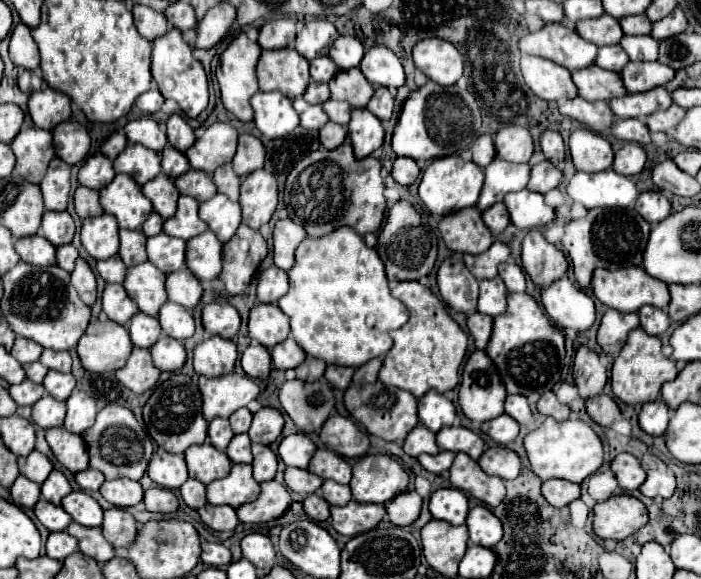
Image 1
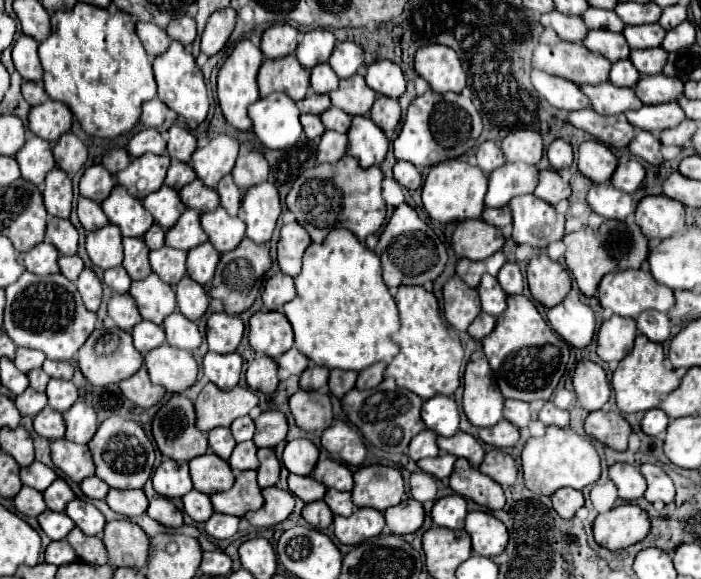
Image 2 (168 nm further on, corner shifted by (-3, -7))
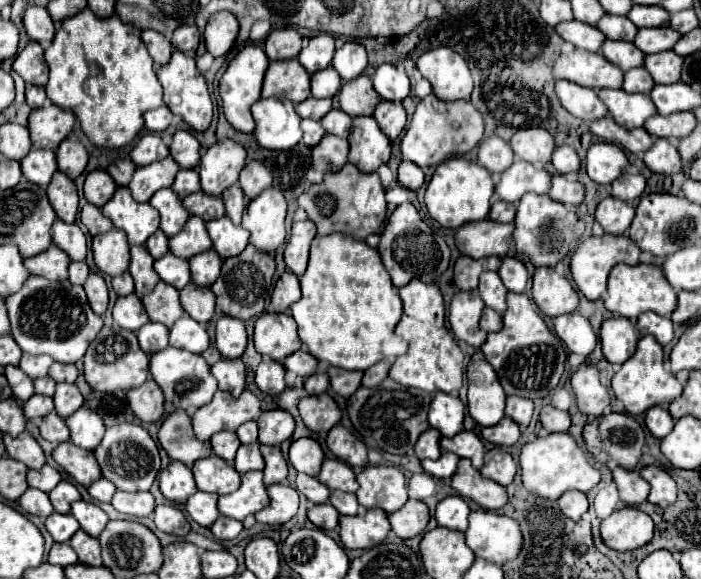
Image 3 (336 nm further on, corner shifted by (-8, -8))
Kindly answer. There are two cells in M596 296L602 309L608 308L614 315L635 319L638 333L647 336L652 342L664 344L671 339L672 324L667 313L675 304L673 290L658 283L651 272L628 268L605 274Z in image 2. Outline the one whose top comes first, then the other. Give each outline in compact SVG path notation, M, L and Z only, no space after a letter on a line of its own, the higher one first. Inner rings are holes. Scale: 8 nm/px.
M641 269L619 270L603 276L598 287L597 300L602 309L611 310L614 315L637 319L637 316L645 310L658 310L668 313L675 304L673 290L658 283L651 272Z
M645 310L635 319L638 333L647 336L652 342L663 343L672 337L672 324L667 313L658 310Z

